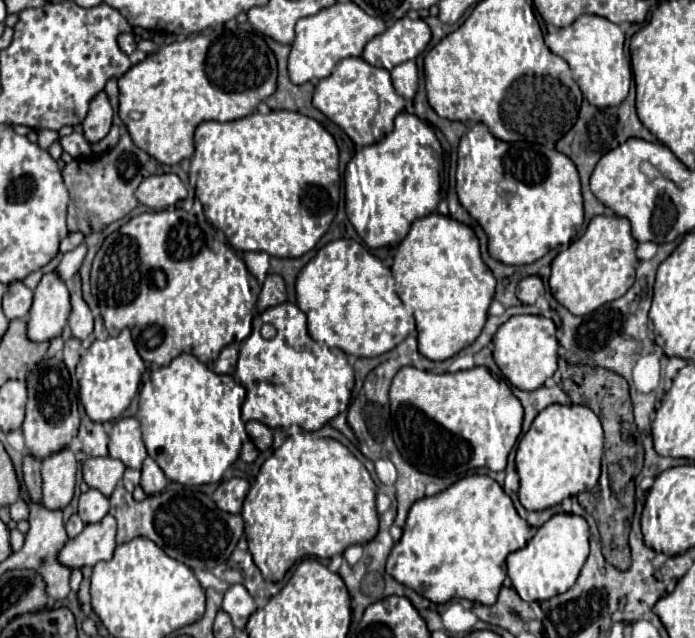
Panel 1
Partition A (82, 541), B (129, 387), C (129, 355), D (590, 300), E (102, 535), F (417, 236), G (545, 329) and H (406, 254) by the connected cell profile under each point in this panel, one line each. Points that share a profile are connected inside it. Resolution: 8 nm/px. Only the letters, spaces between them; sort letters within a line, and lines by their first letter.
A E
B C
D
F H
G

